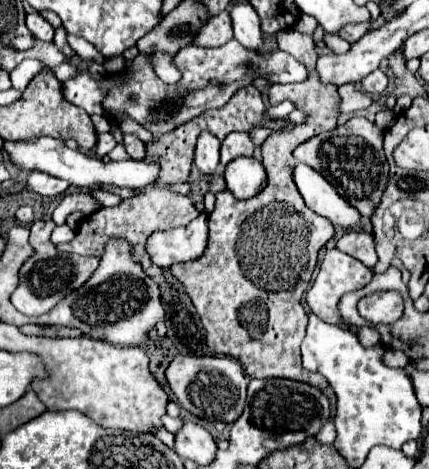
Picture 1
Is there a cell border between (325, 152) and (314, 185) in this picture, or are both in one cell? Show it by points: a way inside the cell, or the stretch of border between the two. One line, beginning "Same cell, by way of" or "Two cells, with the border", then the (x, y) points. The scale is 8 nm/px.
Two cells, with the border (301, 163), (316, 170), (334, 189)

